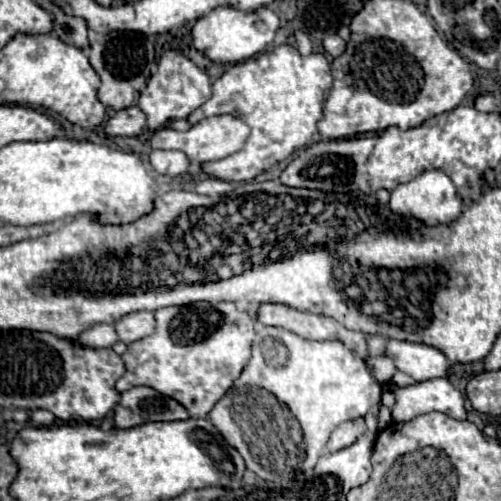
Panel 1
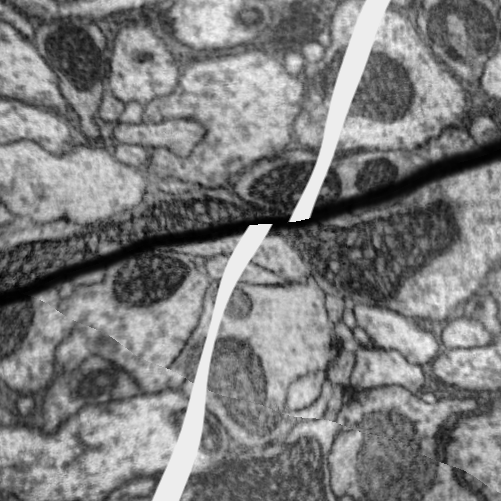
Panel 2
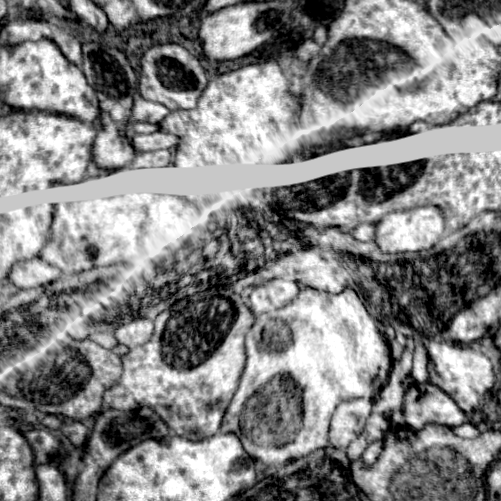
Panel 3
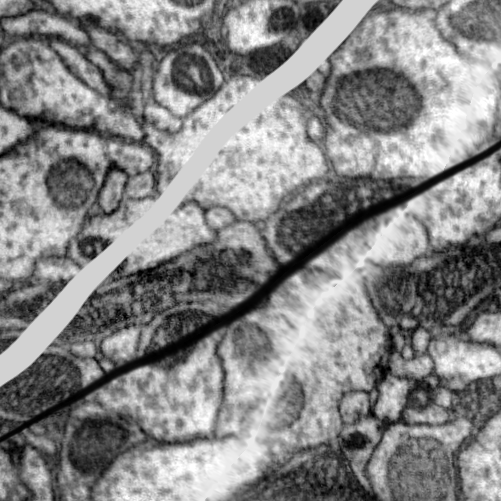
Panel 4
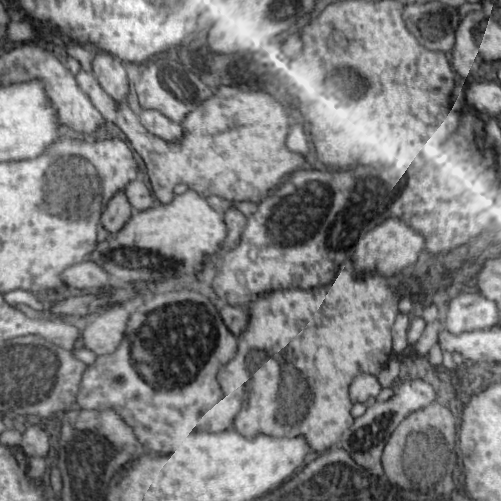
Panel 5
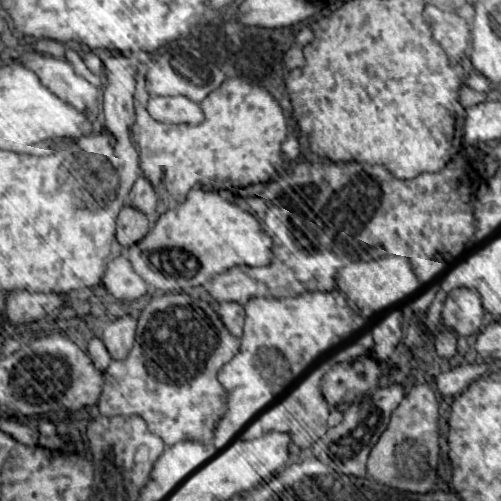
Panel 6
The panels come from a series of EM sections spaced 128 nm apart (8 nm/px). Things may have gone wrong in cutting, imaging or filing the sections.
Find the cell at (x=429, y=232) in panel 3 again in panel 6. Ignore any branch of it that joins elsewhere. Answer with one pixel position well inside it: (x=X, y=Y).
(x=389, y=284)

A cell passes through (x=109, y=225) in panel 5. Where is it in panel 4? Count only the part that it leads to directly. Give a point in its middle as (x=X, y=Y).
(x=111, y=195)

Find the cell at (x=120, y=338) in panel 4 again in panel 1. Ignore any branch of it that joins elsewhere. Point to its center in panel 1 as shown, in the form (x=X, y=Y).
(x=134, y=327)

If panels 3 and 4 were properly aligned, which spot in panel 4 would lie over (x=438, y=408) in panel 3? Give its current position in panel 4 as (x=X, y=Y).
(x=427, y=398)

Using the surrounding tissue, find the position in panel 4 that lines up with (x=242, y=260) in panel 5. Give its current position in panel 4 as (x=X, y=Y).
(x=249, y=273)

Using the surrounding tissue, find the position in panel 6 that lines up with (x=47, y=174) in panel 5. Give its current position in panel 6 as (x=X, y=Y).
(x=64, y=166)

